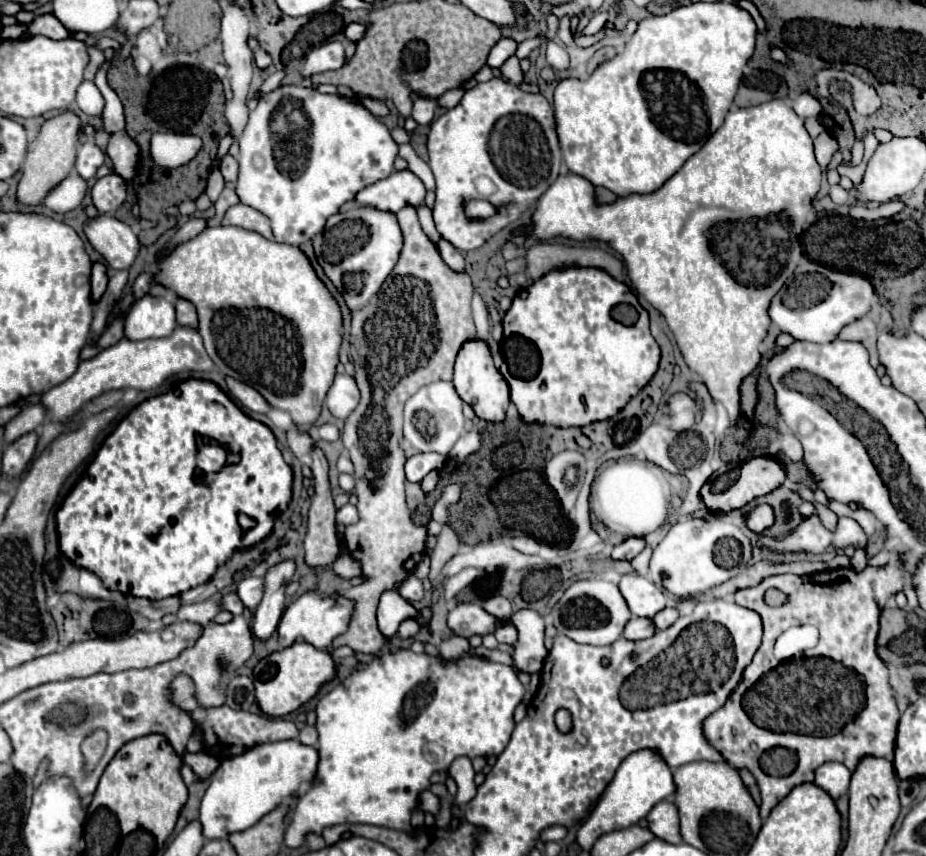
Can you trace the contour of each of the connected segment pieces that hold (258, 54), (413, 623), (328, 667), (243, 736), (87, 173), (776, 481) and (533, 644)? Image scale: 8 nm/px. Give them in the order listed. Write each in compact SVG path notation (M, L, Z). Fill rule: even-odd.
M250 37L250 39L248 39L248 43L250 43L250 49L252 49L252 53L254 53L254 61L256 61L256 65L258 65L260 69L268 67L268 65L272 63L272 59L270 59L270 55L268 55L266 51L262 51L262 49L260 49L260 45L258 45L256 37Z
M406 619L406 621L402 621L402 625L398 629L398 635L400 637L414 637L418 633L418 629L420 629L420 625L418 625L416 619Z
M294 643L292 647L280 649L254 667L254 689L260 711L268 717L284 717L296 711L300 705L310 701L322 683L330 681L336 673L334 661L328 651L320 651L308 643Z
M176 677L172 681L172 695L174 695L174 703L180 705L182 709L190 711L194 721L200 727L200 735L204 739L204 751L218 757L218 759L228 759L234 755L244 753L244 749L250 749L254 745L260 743L276 743L282 739L296 739L298 737L298 729L292 721L284 721L284 719L268 719L262 715L252 715L248 711L234 711L228 705L216 707L216 709L202 709L196 703L194 697L194 685L190 681L190 677Z
M86 141L86 143L78 149L76 171L78 171L84 179L92 179L102 163L104 163L104 153L100 151L100 147L98 147L94 141Z
M776 455L750 457L738 467L738 479L732 487L722 493L712 491L712 481L708 481L700 495L708 509L712 511L732 511L748 501L762 497L778 489L786 479L786 469Z
M522 609L510 617L518 629L518 643L512 651L516 669L522 673L536 673L542 669L546 647L544 647L544 619L536 611Z

